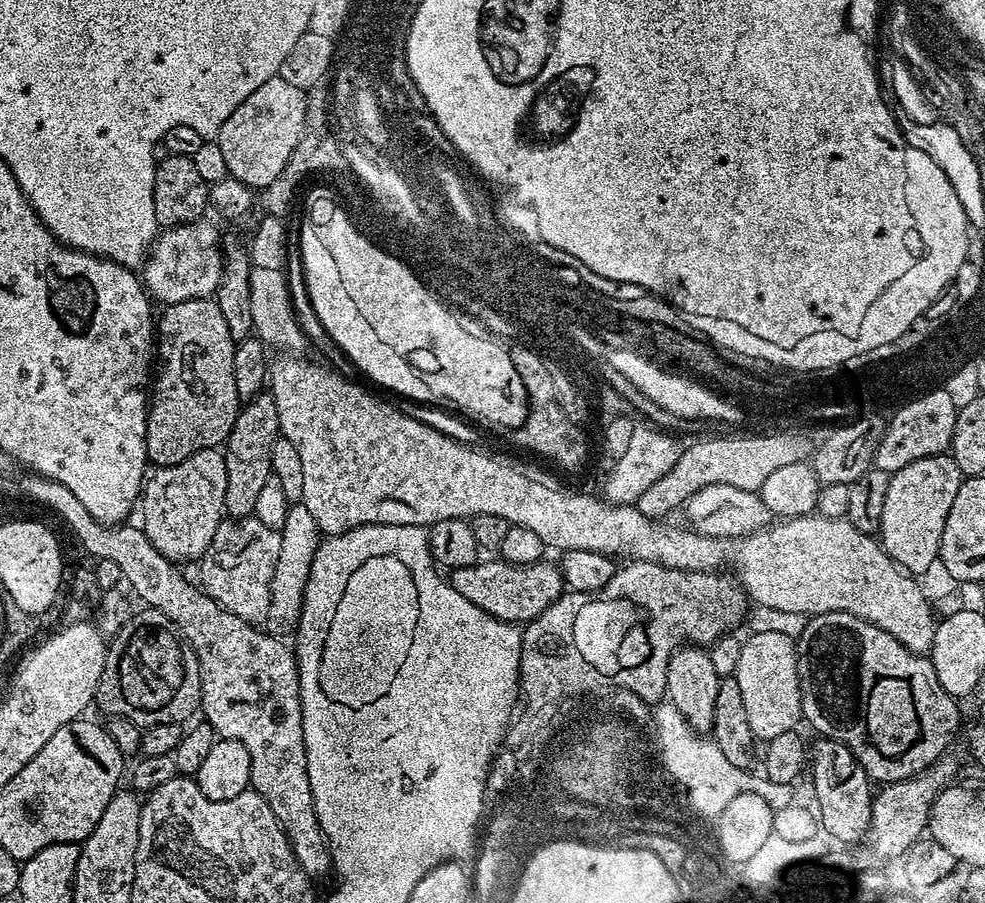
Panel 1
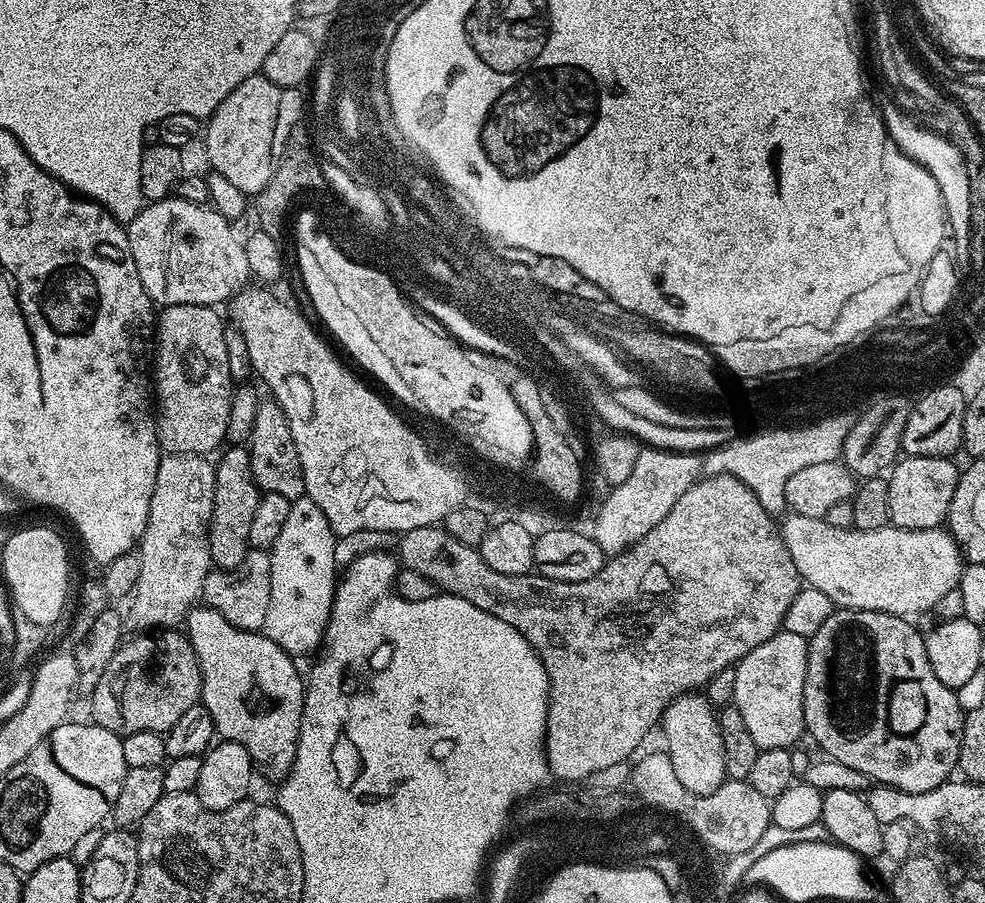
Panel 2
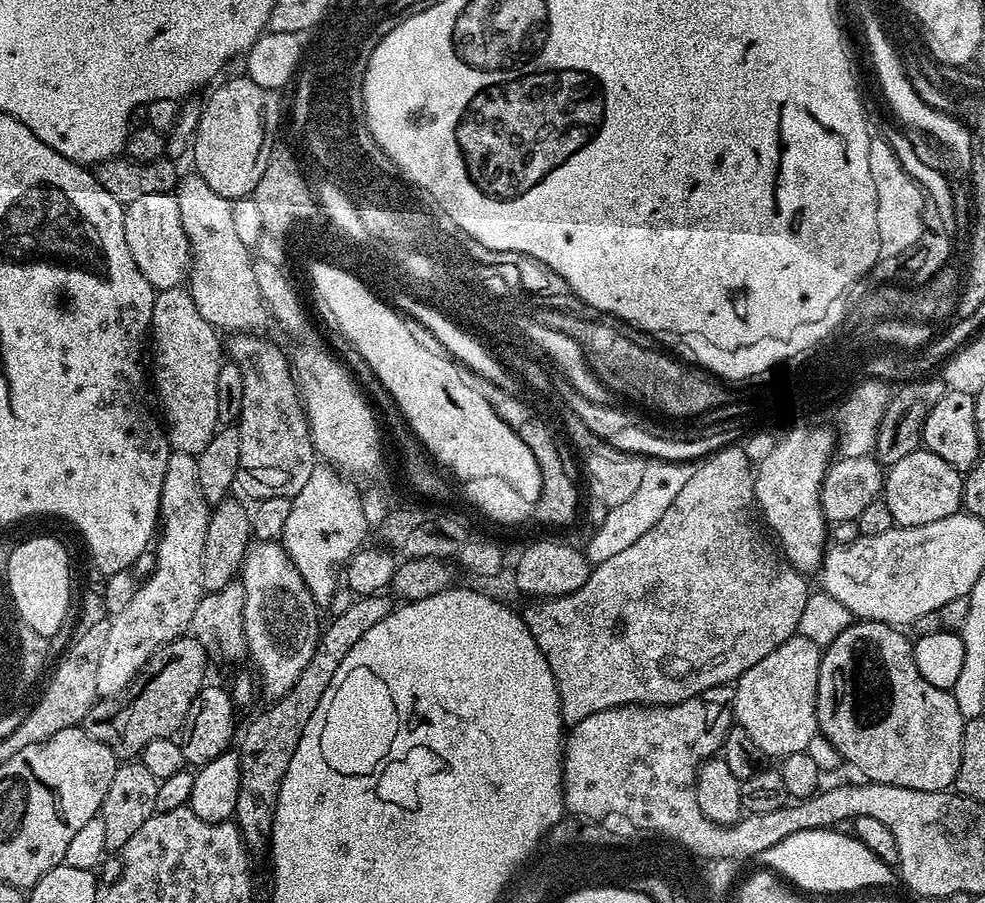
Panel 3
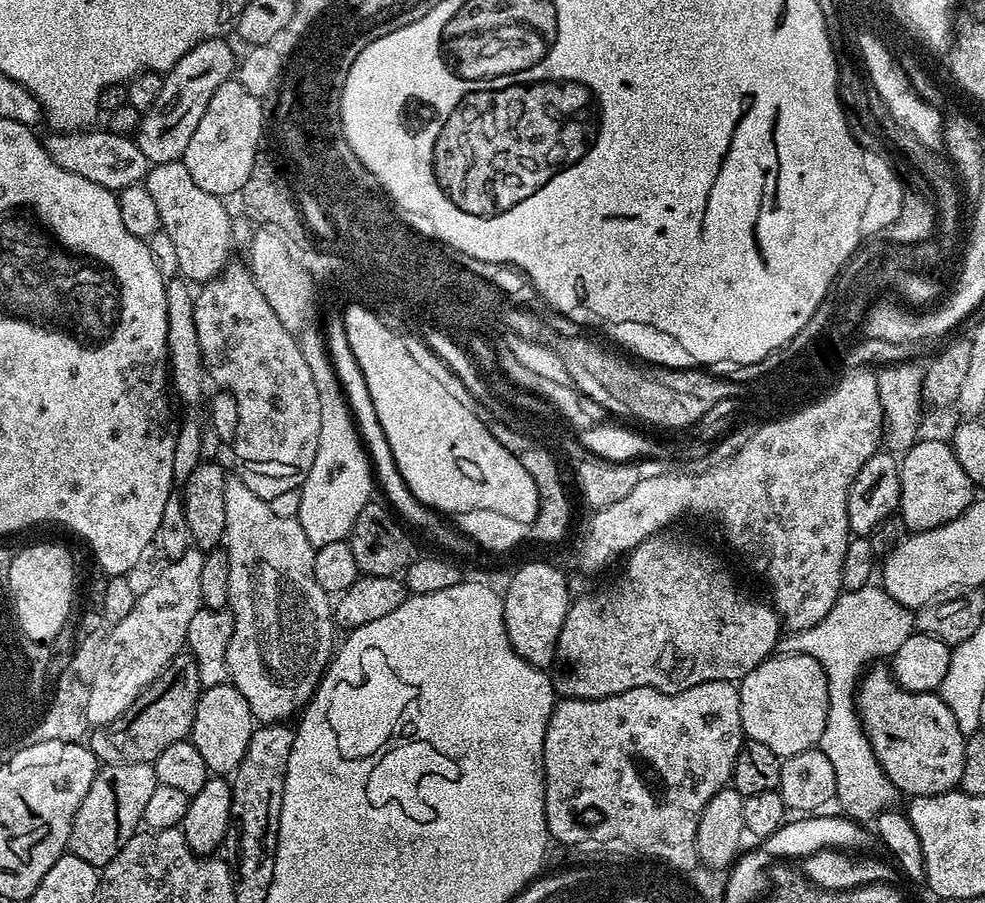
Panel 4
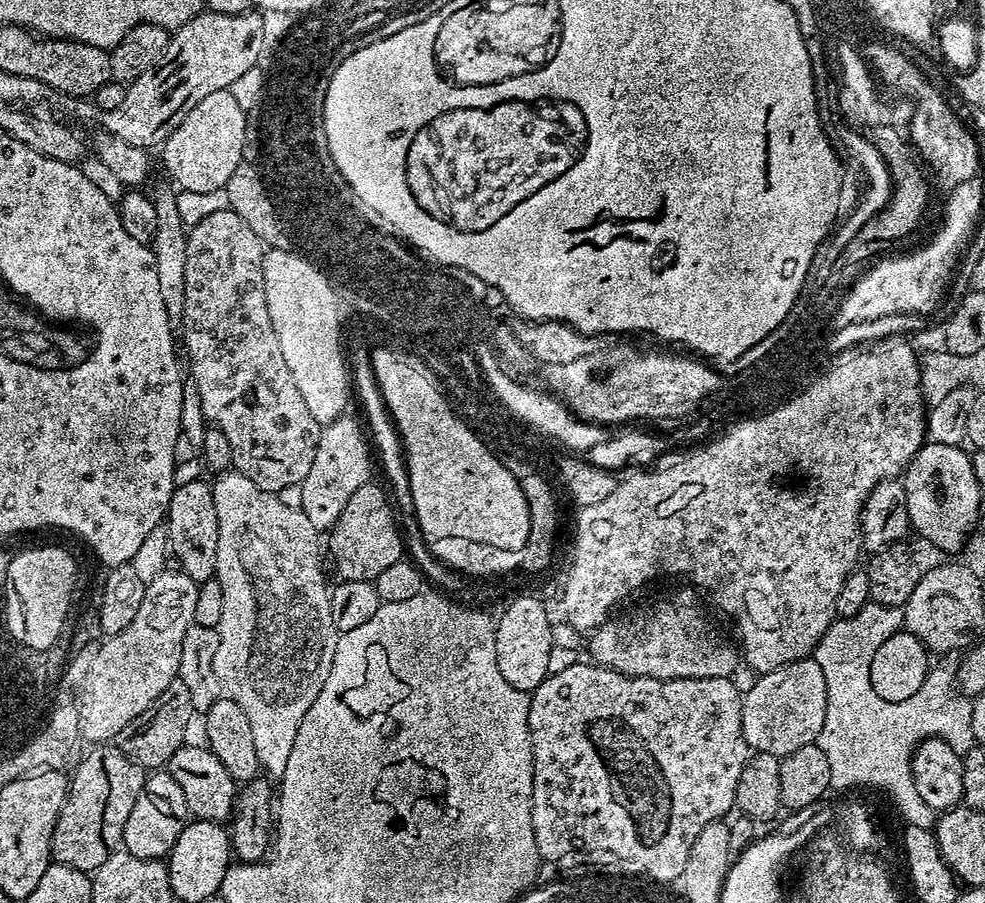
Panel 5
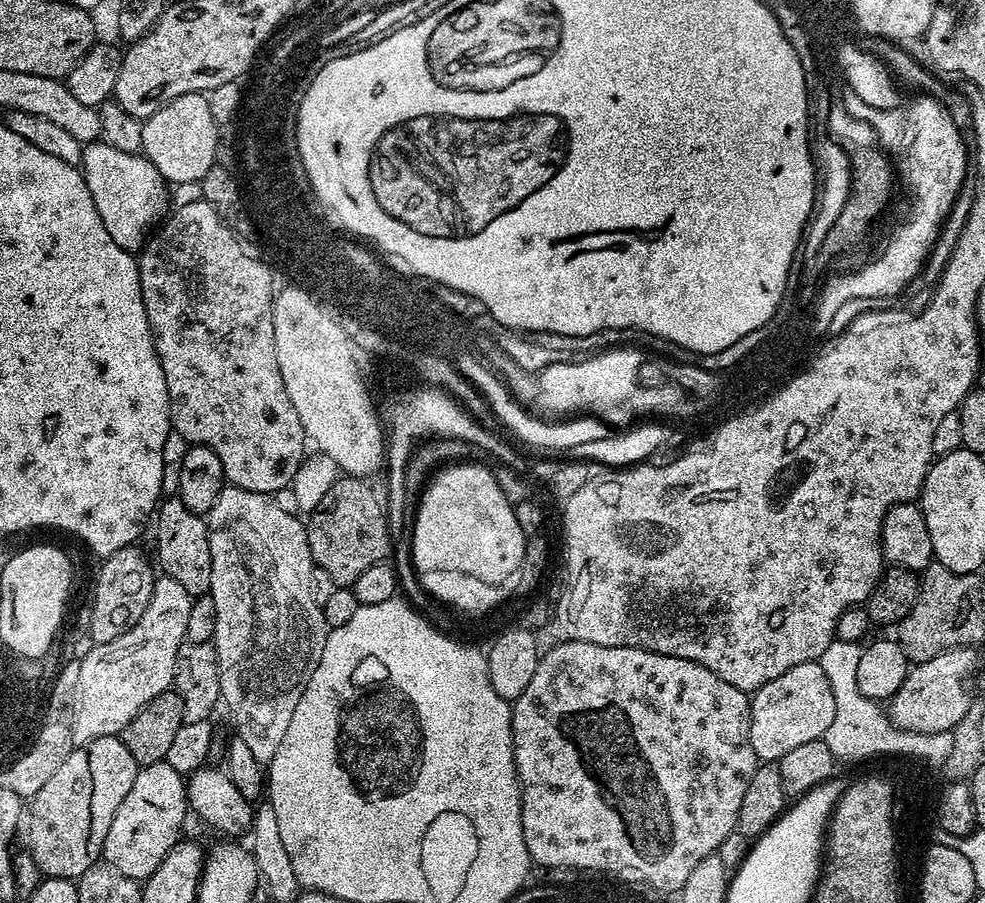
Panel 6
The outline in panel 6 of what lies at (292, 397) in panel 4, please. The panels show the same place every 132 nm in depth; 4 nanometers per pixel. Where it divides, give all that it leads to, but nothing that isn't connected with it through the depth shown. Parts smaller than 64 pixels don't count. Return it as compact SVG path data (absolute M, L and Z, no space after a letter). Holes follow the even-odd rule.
M203 198L195 199L189 204L182 205L168 221L165 219L155 229L151 239L144 244L138 256L140 285L146 306L146 318L150 322L152 341L160 359L162 374L166 374L166 390L168 391L168 405L172 415L172 427L175 435L178 434L182 439L188 440L189 445L201 444L214 450L214 454L218 454L218 458L222 458L224 478L229 485L251 492L273 494L291 485L301 462L306 458L304 427L298 418L298 410L294 410L294 402L290 402L290 398L286 394L286 386L282 382L282 370L278 366L278 354L274 350L274 310L272 309L274 272L272 268L245 247L240 237L220 217L218 210L214 210L214 206L210 206L210 202L206 202Z

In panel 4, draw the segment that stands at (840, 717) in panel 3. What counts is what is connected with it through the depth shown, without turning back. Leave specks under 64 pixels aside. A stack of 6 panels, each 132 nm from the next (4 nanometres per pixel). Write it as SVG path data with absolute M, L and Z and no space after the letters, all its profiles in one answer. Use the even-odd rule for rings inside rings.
M876 662L871 665L861 676L859 685L856 689L856 710L860 713L860 724L864 727L866 738L870 742L870 746L874 750L874 754L878 758L878 762L882 766L882 770L890 778L890 782L896 787L897 793L903 794L904 792L908 798L924 795L940 795L943 792L953 791L959 785L962 778L962 762L966 762L966 754L964 753L965 736L958 726L958 722L954 718L954 714L946 702L936 692L911 692L905 688L900 687L896 683L896 679L892 677L891 667L884 662Z

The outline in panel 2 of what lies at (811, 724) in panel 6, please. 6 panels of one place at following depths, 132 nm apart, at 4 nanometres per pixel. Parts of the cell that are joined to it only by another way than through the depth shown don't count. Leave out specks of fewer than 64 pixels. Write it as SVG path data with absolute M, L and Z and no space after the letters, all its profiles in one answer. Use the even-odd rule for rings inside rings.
M787 630L774 634L774 638L766 638L762 646L754 646L746 658L735 665L734 694L732 700L742 714L742 719L750 730L756 745L761 748L791 749L801 735L805 735L804 727L804 683L806 682L806 666L808 665L808 640L803 636Z

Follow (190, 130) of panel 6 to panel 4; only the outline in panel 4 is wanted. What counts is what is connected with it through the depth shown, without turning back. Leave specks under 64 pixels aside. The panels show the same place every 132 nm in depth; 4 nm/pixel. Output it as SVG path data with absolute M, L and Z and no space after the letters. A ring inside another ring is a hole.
M236 78L222 82L222 86L214 90L214 98L210 98L210 106L206 106L206 114L202 114L194 129L183 158L190 178L194 178L202 190L229 198L246 186L246 178L250 178L250 170L254 170L254 162L266 136L263 106L262 100L250 94Z

